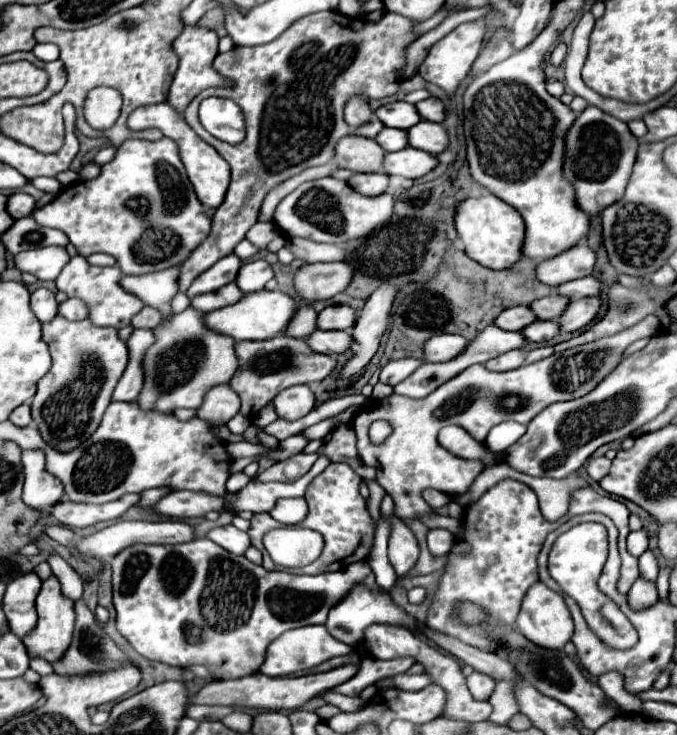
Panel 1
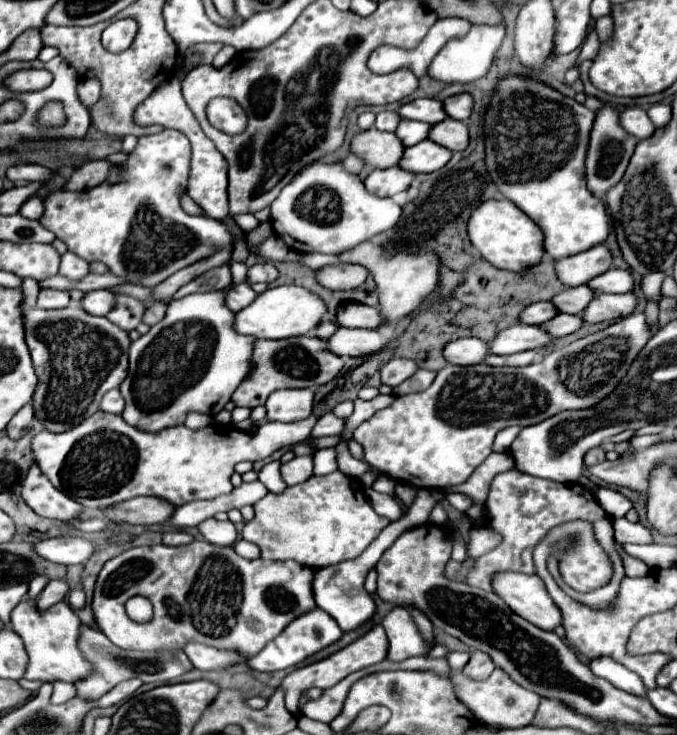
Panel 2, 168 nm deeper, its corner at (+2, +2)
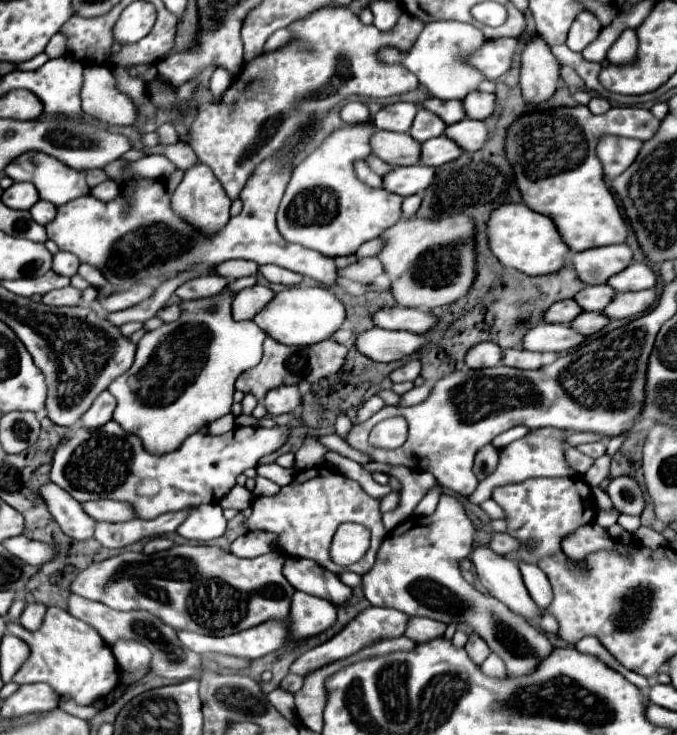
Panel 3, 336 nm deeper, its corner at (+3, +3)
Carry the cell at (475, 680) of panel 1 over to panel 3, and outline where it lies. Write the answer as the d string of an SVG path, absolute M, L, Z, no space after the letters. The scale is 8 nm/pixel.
M476 632L468 634L468 642L466 642L464 648L466 648L468 656L472 658L472 662L476 662L476 664L482 664L488 658L488 654L490 654L488 644Z

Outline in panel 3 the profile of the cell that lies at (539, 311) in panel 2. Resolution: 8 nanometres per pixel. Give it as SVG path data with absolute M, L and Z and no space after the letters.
M562 300L548 308L548 314L544 314L544 320L548 322L572 322L578 314L582 314L582 308L574 300Z

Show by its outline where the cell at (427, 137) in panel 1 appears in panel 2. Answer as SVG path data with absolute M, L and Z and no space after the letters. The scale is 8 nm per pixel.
M445 119L441 123L435 123L429 131L429 139L449 151L463 151L469 143L467 125L463 121Z

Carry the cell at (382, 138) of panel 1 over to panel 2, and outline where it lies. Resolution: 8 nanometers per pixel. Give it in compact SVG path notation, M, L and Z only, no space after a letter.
M401 121L395 129L395 135L397 139L405 145L405 147L411 147L423 139L427 139L427 133L429 133L429 123L421 123L421 121Z

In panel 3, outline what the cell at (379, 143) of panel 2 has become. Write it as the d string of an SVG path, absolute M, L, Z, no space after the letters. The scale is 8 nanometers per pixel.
M378 130L372 136L372 154L392 166L412 166L420 162L420 142L410 134Z

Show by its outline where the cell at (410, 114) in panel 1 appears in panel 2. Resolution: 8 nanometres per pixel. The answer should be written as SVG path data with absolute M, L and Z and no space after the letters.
M415 99L411 103L405 103L397 109L401 119L413 119L413 121L423 121L429 125L435 125L443 119L447 119L441 101L435 99Z

